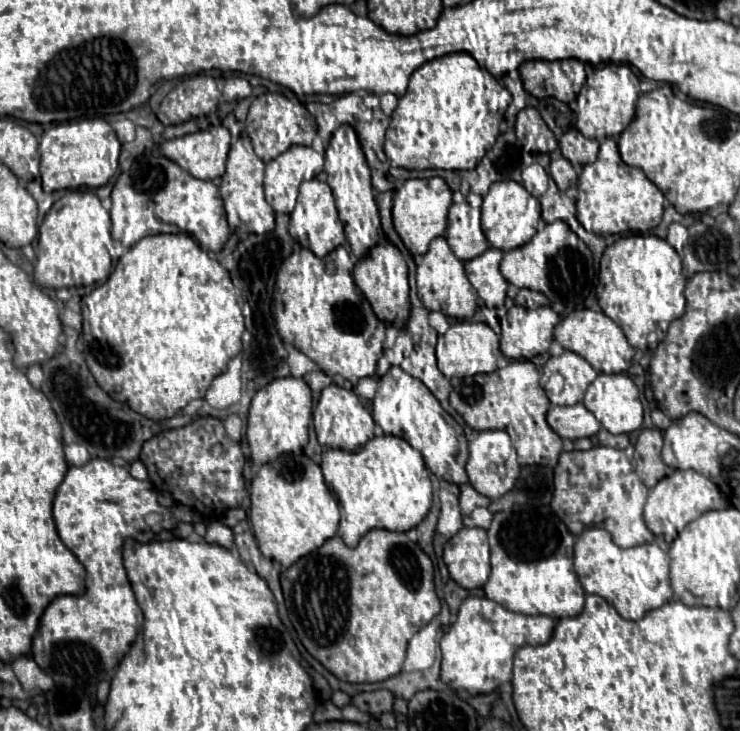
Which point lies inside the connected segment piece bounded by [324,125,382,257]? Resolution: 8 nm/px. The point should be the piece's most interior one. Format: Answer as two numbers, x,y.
348,175

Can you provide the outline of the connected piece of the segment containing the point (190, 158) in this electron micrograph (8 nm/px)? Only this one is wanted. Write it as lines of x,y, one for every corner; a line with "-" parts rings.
222,125
214,131
198,131
178,139
160,143
160,153
196,179
218,179
226,171
226,157
230,151
230,131

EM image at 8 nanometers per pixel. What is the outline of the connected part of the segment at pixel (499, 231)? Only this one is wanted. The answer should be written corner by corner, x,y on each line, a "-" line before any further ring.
498,181
498,183
492,183
490,191
484,195
482,231
492,247
502,249
502,251
512,251
512,249
528,243
534,237
536,227
540,223
540,213
542,213
540,201
534,195
530,195
520,183

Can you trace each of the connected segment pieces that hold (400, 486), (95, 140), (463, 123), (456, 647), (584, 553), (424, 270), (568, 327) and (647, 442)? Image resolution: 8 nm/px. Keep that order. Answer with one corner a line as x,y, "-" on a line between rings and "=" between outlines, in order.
374,437
360,451
326,449
320,467
326,485
340,501
338,535
348,547
356,547
360,537
376,527
408,531
416,527
432,507
432,483
422,453
402,437
=
102,117
54,123
45,130
38,149
40,150
40,175
46,193
58,189
78,189
78,187
102,187
110,181
118,169
120,141
=
452,53
432,59
412,73
406,93
398,99
386,130
384,153
392,167
473,170
496,142
508,105
508,89
480,69
472,55
=
468,597
460,611
456,621
450,625
448,633
444,633
442,641
440,641
440,649
442,649
442,681
446,685
450,685
456,691
468,691
470,695
478,695
478,693
492,693
498,685
506,683
512,679
512,659
514,653
528,645
532,639
538,639
538,645
544,645
550,641
552,631
554,631
556,621
548,615
522,615
522,613
514,613
506,607
502,607
500,603
488,599
488,597
=
590,527
576,537
574,571
584,591
588,595
604,597
624,619
638,621
648,611
658,609
672,599
668,565
670,557
656,543
622,549
602,527
=
436,237
432,243
430,243
430,249
428,253
422,257
422,263
417,265
416,272
416,287
417,294
422,303
430,309
430,311
440,311
448,317
454,317
454,319
466,319
470,321
474,311
476,311
476,291
474,287
470,285
466,273
464,273
464,263
452,253
450,245
446,243
444,237
=
580,309
580,311
570,313
554,329
554,339
564,349
570,349
570,351
582,355
600,373
624,373
632,365
634,347
630,347
622,329
608,315
604,315
602,311
=
644,429
634,445
634,471
646,487
654,487
672,469
660,457
662,433
658,429

